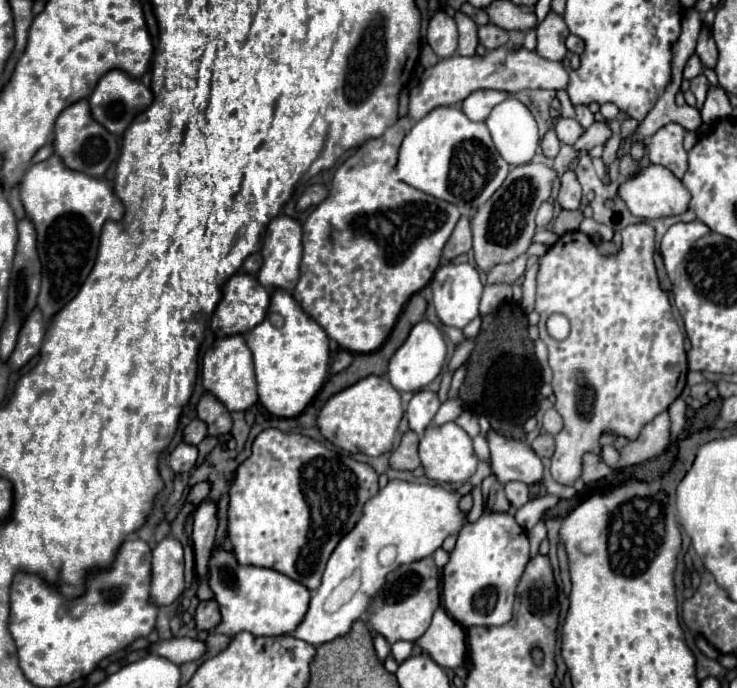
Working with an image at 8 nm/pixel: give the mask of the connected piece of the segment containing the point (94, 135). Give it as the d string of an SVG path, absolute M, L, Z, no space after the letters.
M79 100L61 112L55 122L55 154L61 156L67 168L85 172L89 176L103 176L109 164L117 158L117 140L107 132L89 112L89 102Z

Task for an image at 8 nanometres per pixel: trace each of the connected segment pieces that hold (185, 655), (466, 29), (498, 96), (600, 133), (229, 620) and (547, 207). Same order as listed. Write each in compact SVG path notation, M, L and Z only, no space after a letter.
M171 638L167 642L161 640L161 642L153 644L153 648L151 648L151 652L169 658L175 664L197 660L205 654L205 650L207 650L205 642L199 642L195 638Z
M457 12L455 14L455 22L457 22L457 28L459 28L459 48L457 48L457 54L461 56L473 56L475 54L475 48L477 48L477 24L465 16L463 12Z
M477 90L471 92L465 100L463 100L463 112L469 116L469 120L487 120L489 112L503 102L505 98L509 98L507 92L497 92L497 90Z
M593 122L591 128L587 128L587 132L575 142L575 152L589 152L593 146L597 144L605 144L611 136L611 130L607 128L607 124L601 122Z
M213 550L209 560L209 586L221 610L221 624L211 632L221 632L231 638L243 630L255 636L291 634L301 624L311 600L311 592L303 584L271 568L239 566L227 550Z
M545 202L545 204L539 208L539 212L537 212L537 226L545 228L545 226L549 226L551 222L553 222L553 204L551 204L551 202Z

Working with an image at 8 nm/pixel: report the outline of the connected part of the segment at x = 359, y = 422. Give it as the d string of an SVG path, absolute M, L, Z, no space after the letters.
M367 376L329 398L329 402L319 412L317 426L331 444L347 452L381 456L385 452L391 452L401 418L403 418L401 394L389 384L385 376Z

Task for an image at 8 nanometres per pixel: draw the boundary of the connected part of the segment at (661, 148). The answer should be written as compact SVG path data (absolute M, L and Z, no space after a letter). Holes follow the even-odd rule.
M671 122L663 128L659 128L649 140L647 140L647 150L649 150L649 160L653 164L669 168L677 178L683 176L687 170L687 152L691 150L697 142L695 132L687 132L685 128ZM683 138L685 138L685 148L683 148Z

